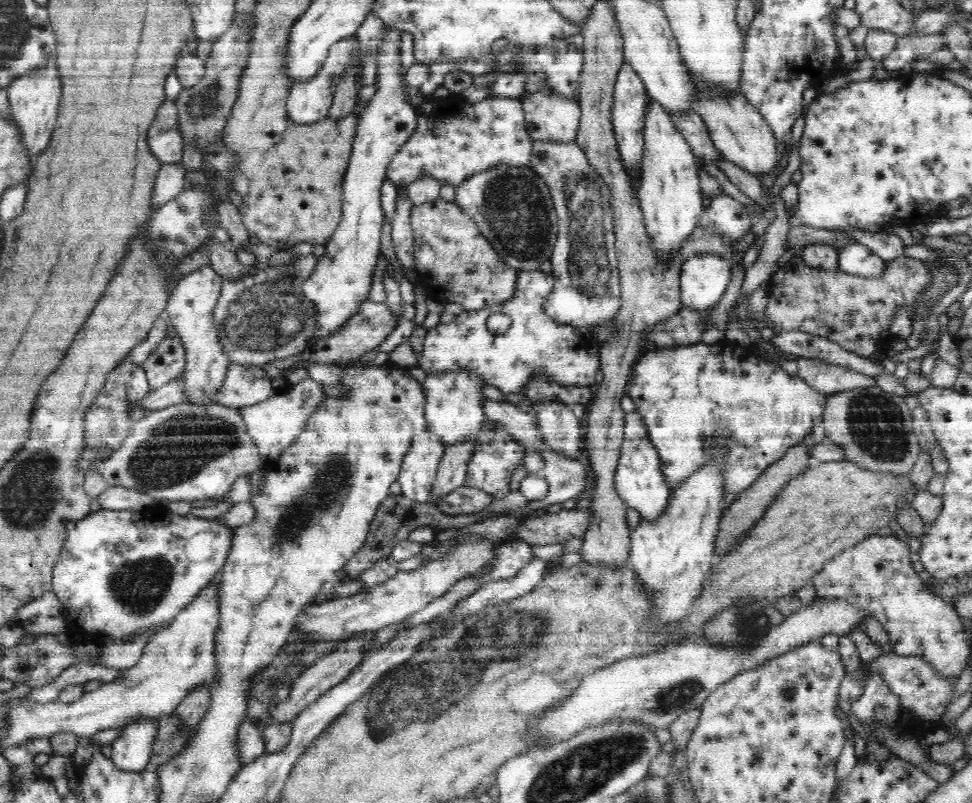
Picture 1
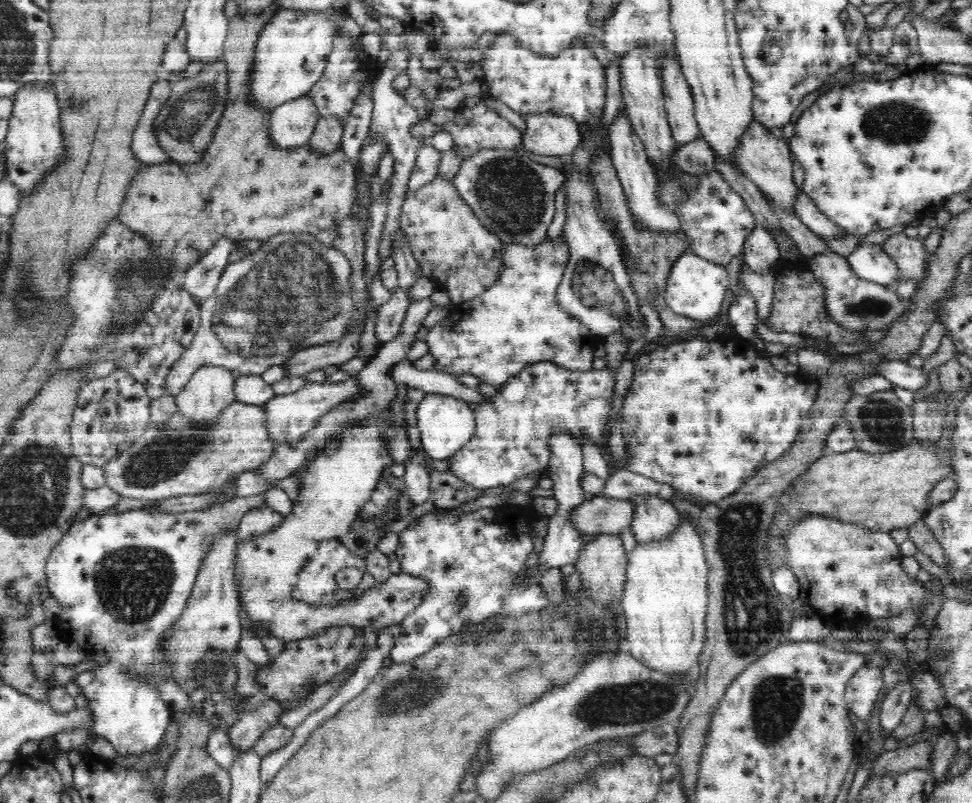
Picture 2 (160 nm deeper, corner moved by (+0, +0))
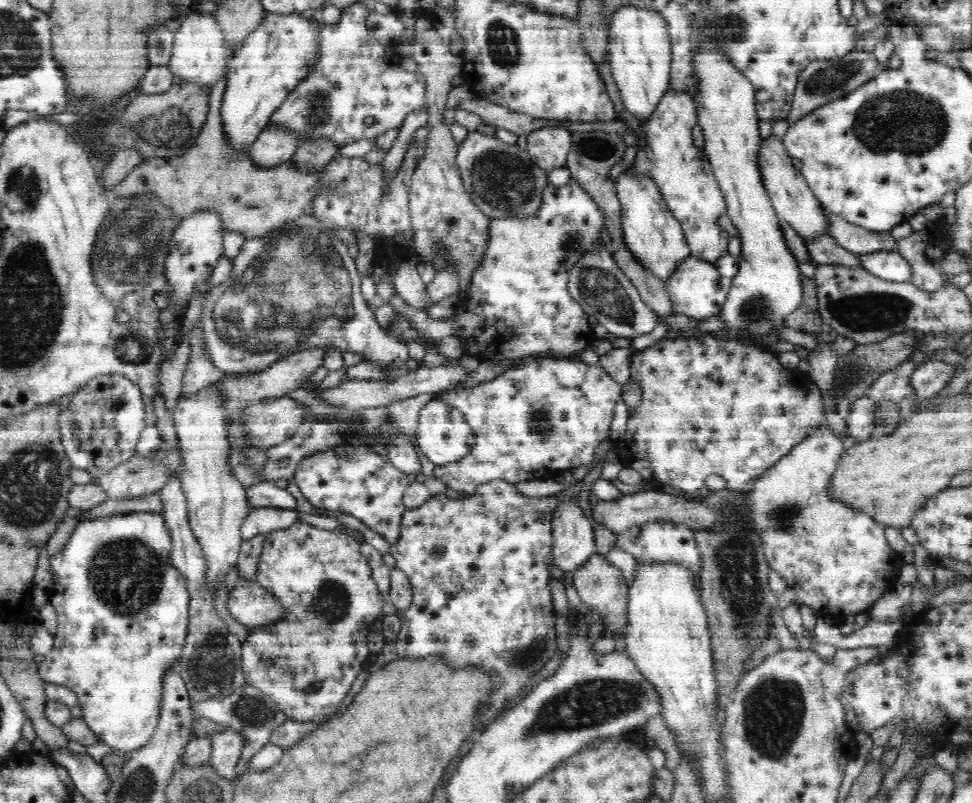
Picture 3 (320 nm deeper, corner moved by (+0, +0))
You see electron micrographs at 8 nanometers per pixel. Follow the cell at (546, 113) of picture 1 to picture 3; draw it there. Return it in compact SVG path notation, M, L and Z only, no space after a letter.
M563 125L538 128L527 135L527 153L544 172L566 167L566 156L570 150L571 133Z

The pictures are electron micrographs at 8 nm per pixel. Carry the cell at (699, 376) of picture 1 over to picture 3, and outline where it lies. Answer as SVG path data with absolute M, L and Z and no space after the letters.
M711 334L688 339L659 339L644 350L637 350L631 356L630 361L631 382L639 384L642 390L641 405L629 414L627 429L621 440L613 444L623 467L631 468L638 472L648 484L668 484L678 487L684 492L696 494L702 497L710 494L706 486L706 478L711 474L722 476L726 481L726 489L730 491L742 491L748 482L752 482L757 476L766 474L778 460L784 458L792 447L801 443L806 436L813 432L824 422L822 393L818 385L807 378L807 376L796 369L782 366L774 352L764 352L757 347L747 343L739 342L737 339L716 339Z

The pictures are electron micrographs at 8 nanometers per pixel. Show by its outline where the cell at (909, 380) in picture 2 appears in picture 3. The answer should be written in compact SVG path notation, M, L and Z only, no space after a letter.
M942 359L917 365L912 376L909 377L910 383L914 387L915 397L930 399L942 392L944 386L948 386L954 380L956 366L956 364L949 364Z

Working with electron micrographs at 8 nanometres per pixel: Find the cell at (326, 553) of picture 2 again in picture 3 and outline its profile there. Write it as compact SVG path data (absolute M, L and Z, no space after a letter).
M298 521L285 529L275 530L265 535L265 543L260 553L260 560L256 571L258 585L272 593L283 608L286 608L286 615L278 622L266 627L254 627L244 639L241 645L242 670L245 675L246 685L258 688L264 695L277 705L277 708L284 713L288 719L298 722L315 722L323 725L330 719L338 717L341 713L340 707L346 707L351 700L351 691L358 674L364 668L368 658L372 655L368 649L368 632L375 620L383 617L382 606L384 606L384 595L378 590L375 580L372 578L370 565L366 558L360 553L362 540L360 537L348 535L343 531L333 531L316 528L306 522Z

